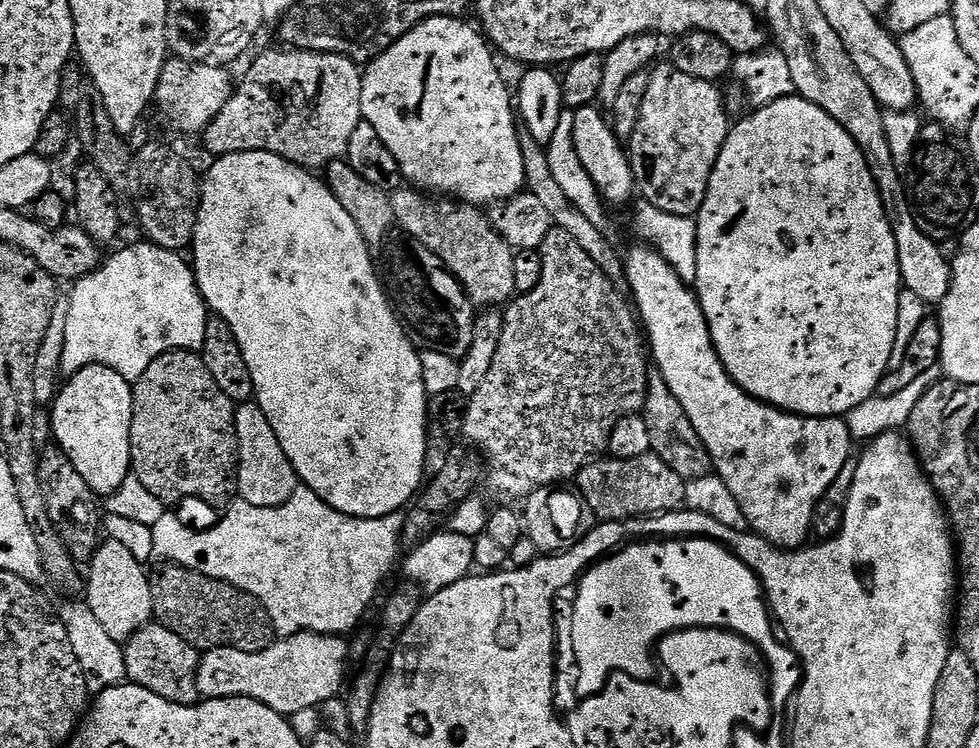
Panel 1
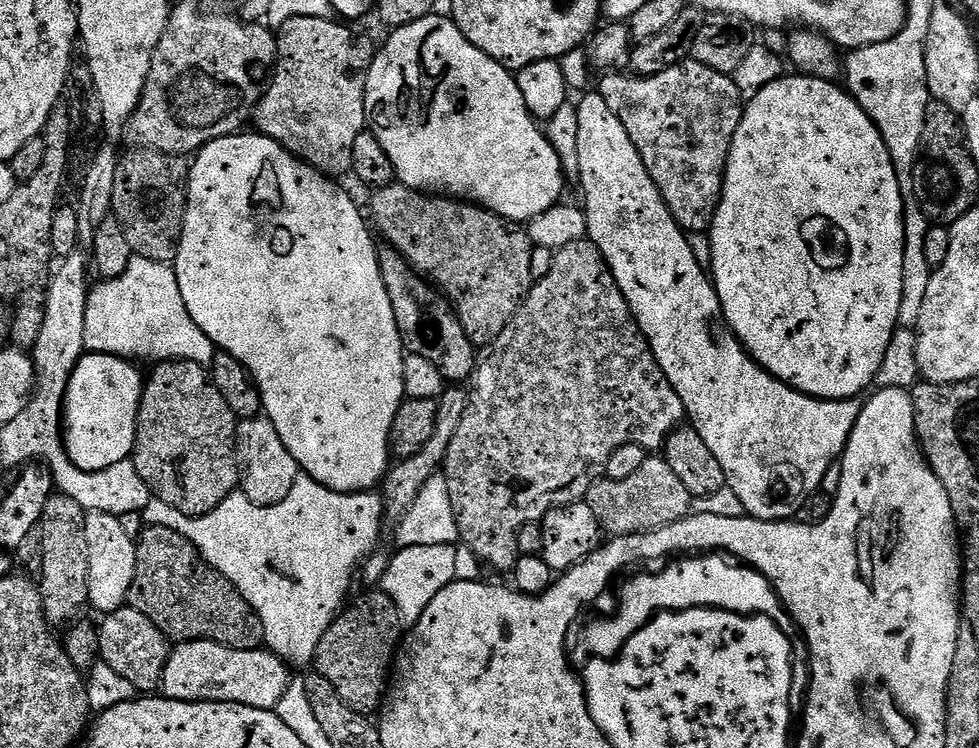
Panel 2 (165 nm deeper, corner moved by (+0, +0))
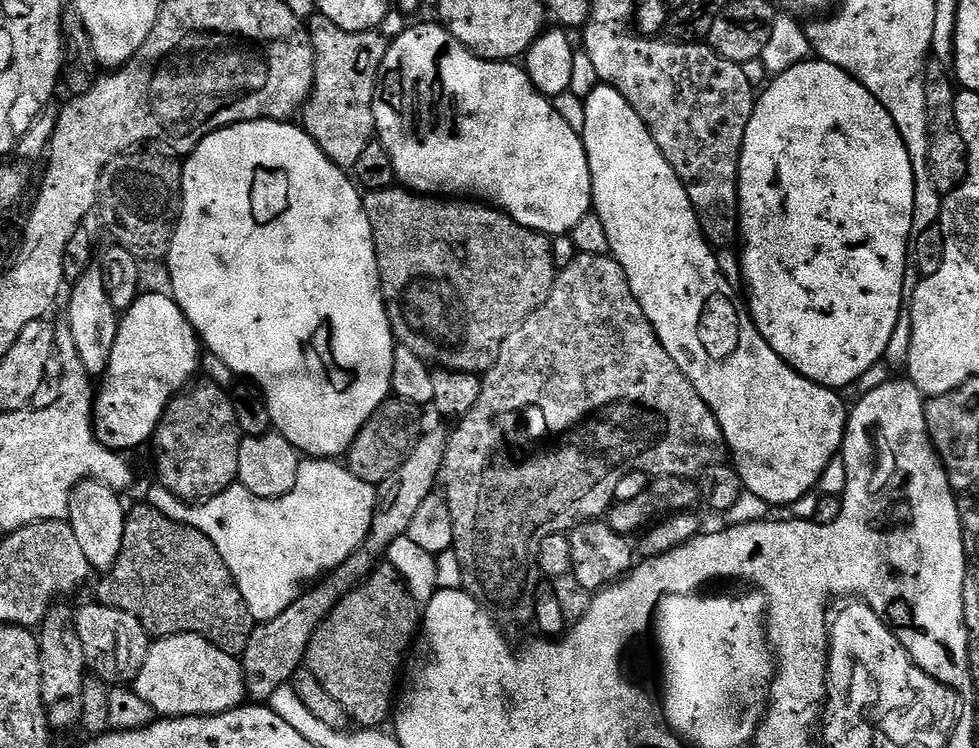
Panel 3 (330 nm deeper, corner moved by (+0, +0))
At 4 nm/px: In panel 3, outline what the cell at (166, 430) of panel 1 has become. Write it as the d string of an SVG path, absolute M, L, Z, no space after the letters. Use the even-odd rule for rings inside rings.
M193 383L168 403L156 435L150 441L150 448L156 451L159 487L192 505L213 500L237 483L238 450L242 439L232 396L217 384L203 383Z

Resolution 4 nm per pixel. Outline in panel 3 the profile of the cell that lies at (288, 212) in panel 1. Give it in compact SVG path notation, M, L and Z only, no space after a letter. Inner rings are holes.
M251 120L218 130L201 142L193 152L187 153L183 161L182 198L180 199L180 220L172 236L172 245L166 257L168 276L172 279L170 295L192 324L200 337L203 347L211 355L222 358L226 366L237 377L244 376L258 389L264 398L264 405L270 410L272 427L285 436L296 451L308 458L340 458L362 430L362 426L378 406L389 399L392 392L392 371L396 338L386 314L384 295L380 289L380 275L376 261L374 234L370 218L364 209L364 196L354 183L353 177L340 168L318 145L306 135L303 127L292 122L279 120Z

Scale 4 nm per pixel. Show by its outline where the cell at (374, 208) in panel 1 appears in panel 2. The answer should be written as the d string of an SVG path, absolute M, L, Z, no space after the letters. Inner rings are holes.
M391 246L379 249L380 273L386 282L386 294L394 306L394 318L404 338L405 349L411 355L434 362L448 382L471 381L478 363L477 345L464 333L462 322L443 292L437 290L421 273L415 272L406 258Z

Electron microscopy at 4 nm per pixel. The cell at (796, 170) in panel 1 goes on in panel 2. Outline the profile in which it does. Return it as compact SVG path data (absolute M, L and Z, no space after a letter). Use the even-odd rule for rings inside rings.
M784 74L762 87L757 96L744 105L744 117L734 134L728 165L724 171L724 189L720 191L719 210L710 229L713 254L710 275L724 311L724 320L756 363L783 384L789 384L807 396L816 396L819 400L850 400L875 385L876 376L886 358L887 347L900 324L904 199L890 150L886 148L878 126L866 114L866 110L858 106L847 87L840 85L839 88L839 83L813 76L791 75Z

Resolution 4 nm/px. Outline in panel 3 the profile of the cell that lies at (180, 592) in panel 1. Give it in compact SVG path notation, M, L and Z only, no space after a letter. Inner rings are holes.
M142 506L127 513L124 518L124 541L122 542L122 550L118 554L118 558L114 562L114 566L103 573L100 585L96 588L95 599L101 604L105 604L107 608L117 608L123 612L134 614L134 618L138 618L138 622L142 622L142 626L147 630L149 637L163 638L165 636L181 636L182 634L198 634L202 638L209 640L214 646L218 646L218 650L222 650L226 654L239 657L246 650L246 642L250 642L250 634L254 627L254 621L250 610L246 606L246 602L242 598L242 594L238 590L238 586L234 582L234 578L230 574L230 570L226 566L226 562L222 562L222 554L218 554L218 550L214 546L214 542L210 542L210 538L206 538L206 534L202 534L199 530L192 528L190 525L179 524L164 516L158 509L149 506Z

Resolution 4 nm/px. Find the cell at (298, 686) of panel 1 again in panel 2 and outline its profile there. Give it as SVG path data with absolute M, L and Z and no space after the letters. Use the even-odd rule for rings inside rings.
M185 640L171 649L162 692L170 700L216 700L219 704L241 704L249 708L275 709L286 694L289 665L267 650L234 650L209 640Z

